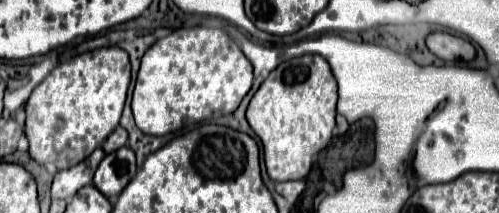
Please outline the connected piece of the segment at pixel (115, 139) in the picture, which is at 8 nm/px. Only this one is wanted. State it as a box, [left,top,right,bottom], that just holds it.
[103,126,129,152]

